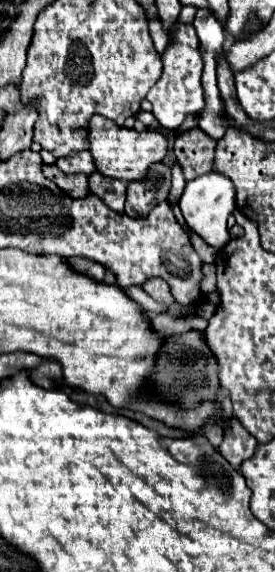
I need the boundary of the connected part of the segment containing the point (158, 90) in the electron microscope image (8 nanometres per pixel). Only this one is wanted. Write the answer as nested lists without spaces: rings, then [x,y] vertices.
[[[175,22],[173,42],[167,44],[163,58],[163,74],[149,90],[147,100],[153,104],[153,116],[165,130],[177,130],[187,114],[199,114],[203,110],[203,90],[201,90],[201,50],[197,46],[197,34],[191,24]]]

